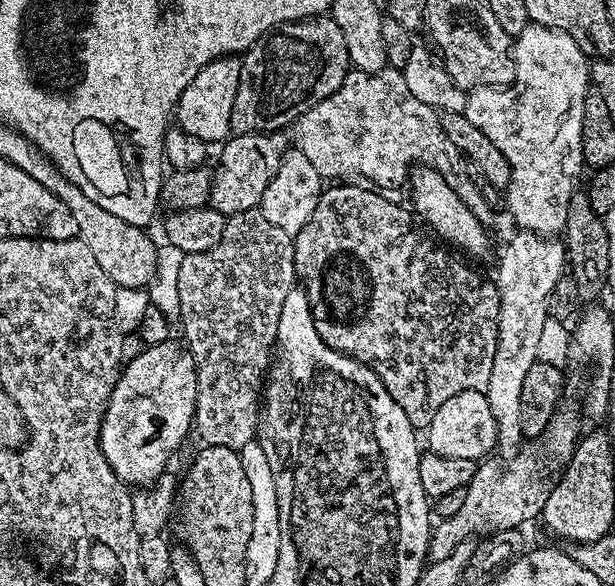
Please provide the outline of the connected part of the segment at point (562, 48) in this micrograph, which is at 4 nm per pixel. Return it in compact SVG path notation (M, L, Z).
M530 24L523 28L521 34L516 35L515 41L512 43L513 48L513 81L504 88L495 86L480 86L478 90L468 91L465 100L464 116L491 140L499 148L499 152L506 157L507 164L510 166L509 185L503 190L503 202L509 205L509 214L518 222L522 231L530 234L544 234L546 236L557 236L564 231L567 224L567 204L571 200L571 196L578 189L577 177L583 171L583 163L581 160L581 133L583 132L583 112L585 111L585 96L590 93L591 83L589 80L589 64L590 59L579 48L579 44L575 44L575 40L571 40L571 36L567 36L567 32L559 32L555 28L547 28L546 26L538 26Z

